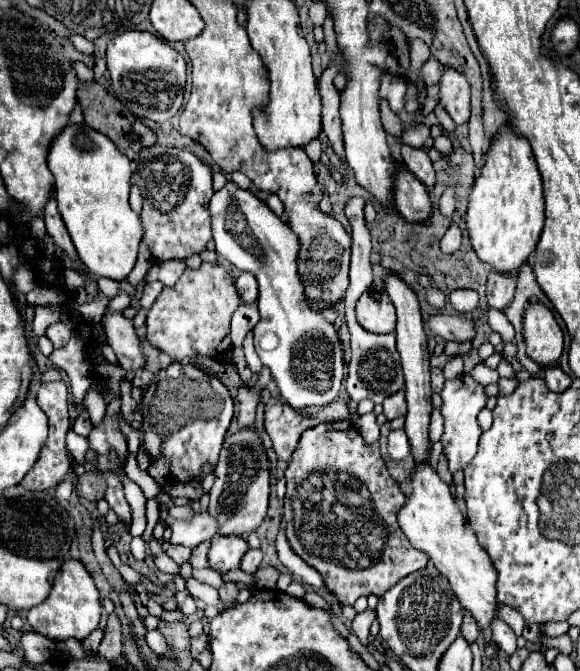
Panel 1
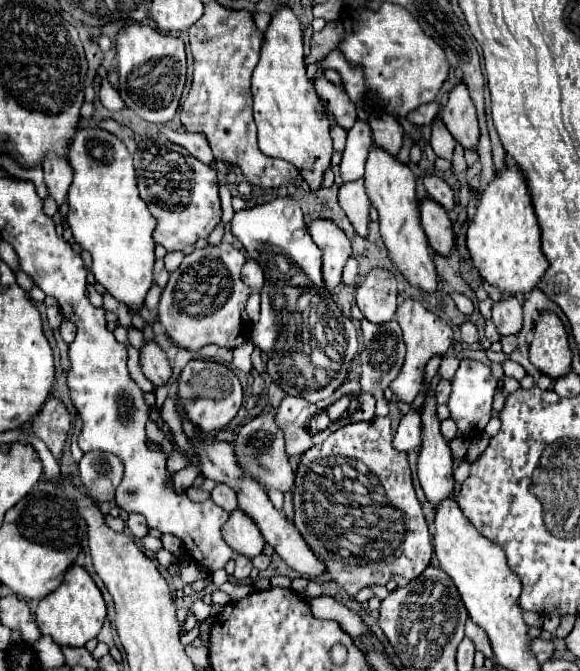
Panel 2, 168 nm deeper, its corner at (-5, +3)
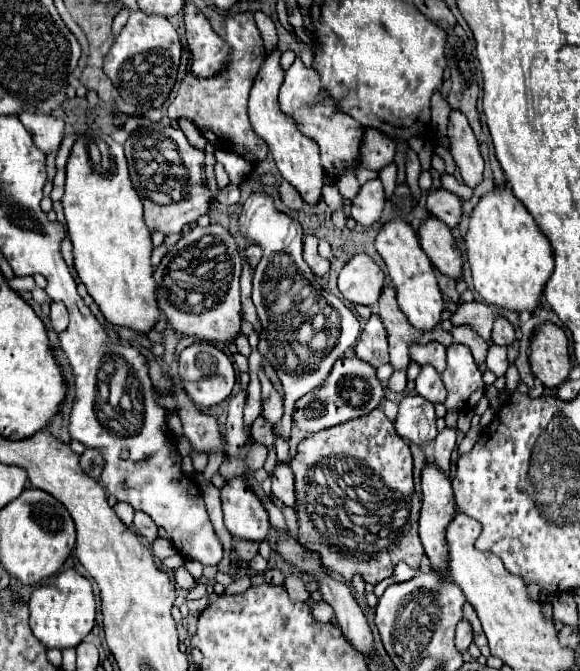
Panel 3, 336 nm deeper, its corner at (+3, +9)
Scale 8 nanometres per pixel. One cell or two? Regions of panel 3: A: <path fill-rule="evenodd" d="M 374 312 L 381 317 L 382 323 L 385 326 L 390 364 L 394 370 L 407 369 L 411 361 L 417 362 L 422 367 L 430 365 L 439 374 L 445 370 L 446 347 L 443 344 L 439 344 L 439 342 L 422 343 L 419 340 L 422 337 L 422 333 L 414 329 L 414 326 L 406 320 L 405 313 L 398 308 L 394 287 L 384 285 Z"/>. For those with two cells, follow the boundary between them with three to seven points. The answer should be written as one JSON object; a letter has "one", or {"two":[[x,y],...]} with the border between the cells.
{"A":{"two":[[418,340],[408,346],[408,355],[412,360]]}}

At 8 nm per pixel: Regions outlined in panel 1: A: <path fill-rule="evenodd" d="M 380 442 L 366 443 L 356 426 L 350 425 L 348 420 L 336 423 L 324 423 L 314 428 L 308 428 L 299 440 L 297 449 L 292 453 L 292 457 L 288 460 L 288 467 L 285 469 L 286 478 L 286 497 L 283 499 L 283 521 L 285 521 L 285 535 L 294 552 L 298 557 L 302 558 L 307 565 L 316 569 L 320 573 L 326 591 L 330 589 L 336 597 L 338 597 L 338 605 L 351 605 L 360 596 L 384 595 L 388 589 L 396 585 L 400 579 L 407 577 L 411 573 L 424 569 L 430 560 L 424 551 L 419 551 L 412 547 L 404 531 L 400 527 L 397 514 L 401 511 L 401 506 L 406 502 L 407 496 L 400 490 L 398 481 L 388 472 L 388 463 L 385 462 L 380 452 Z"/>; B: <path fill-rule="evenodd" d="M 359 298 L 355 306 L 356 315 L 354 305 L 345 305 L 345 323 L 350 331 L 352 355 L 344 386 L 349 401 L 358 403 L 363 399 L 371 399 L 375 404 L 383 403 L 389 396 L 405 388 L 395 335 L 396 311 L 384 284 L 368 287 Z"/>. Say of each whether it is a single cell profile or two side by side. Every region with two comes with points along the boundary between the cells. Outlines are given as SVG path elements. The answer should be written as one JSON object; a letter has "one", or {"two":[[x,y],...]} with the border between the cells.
{"A":"one","B":{"two":[[356,315],[357,322],[371,332],[394,332]]}}

